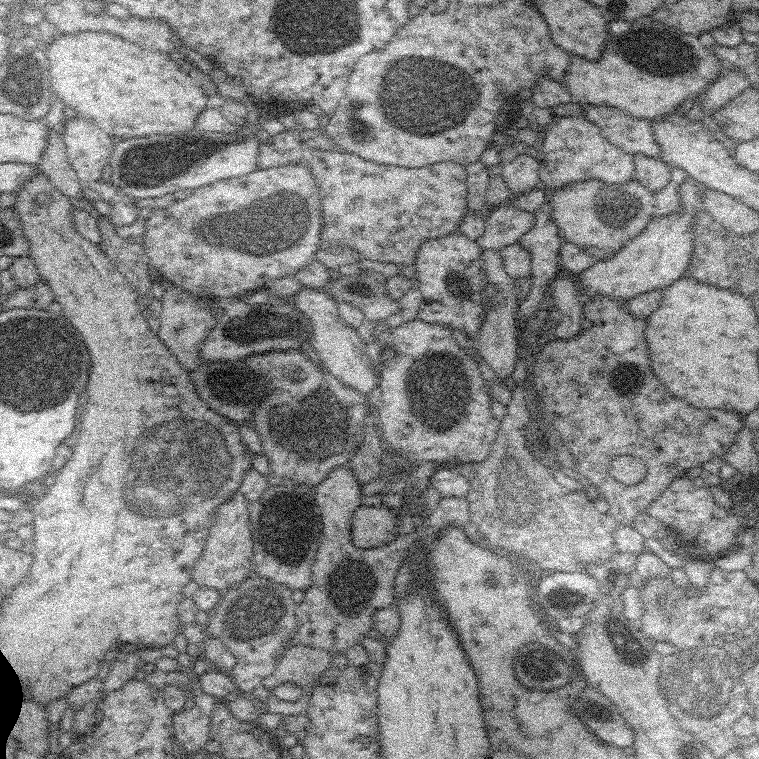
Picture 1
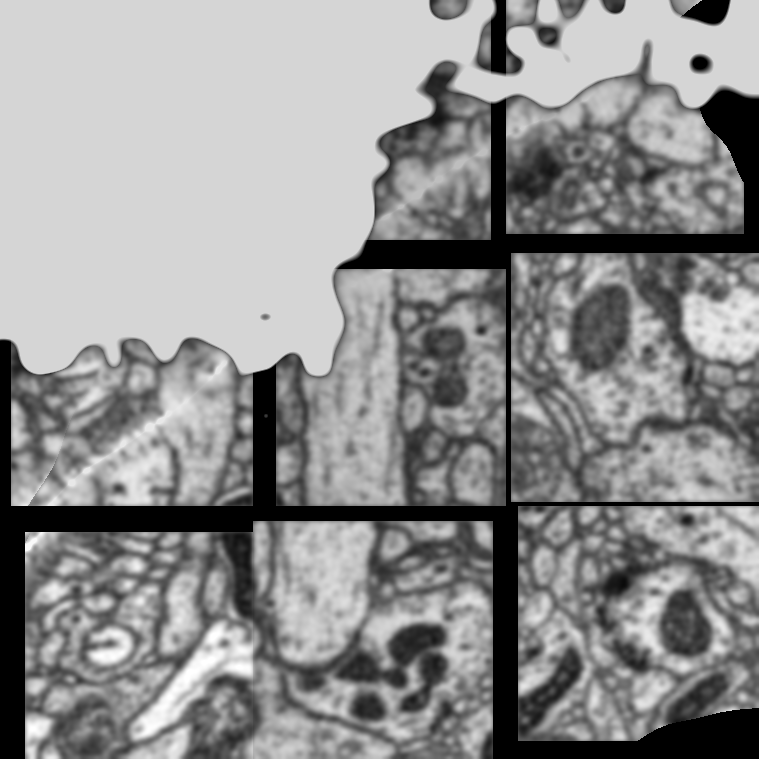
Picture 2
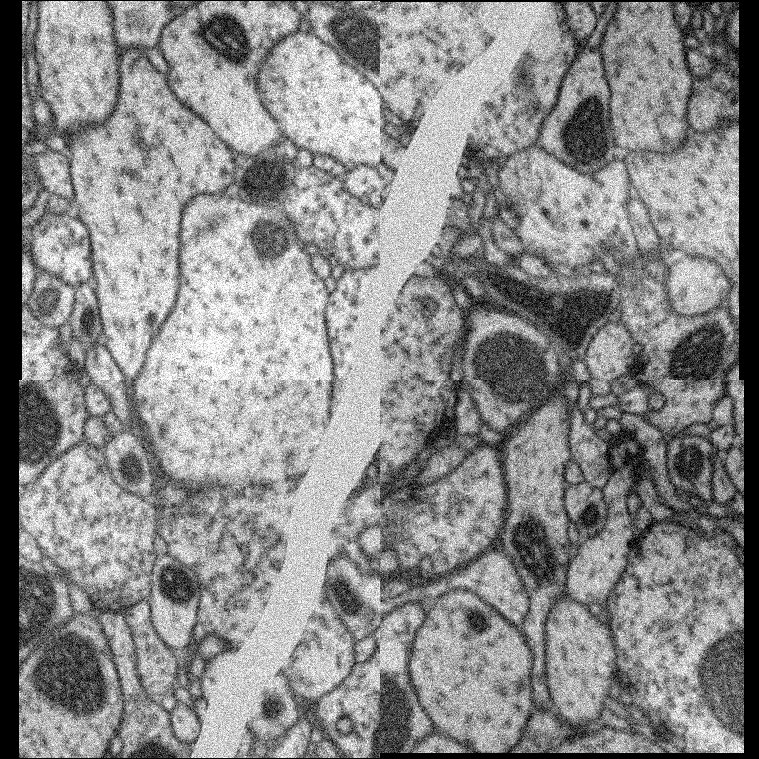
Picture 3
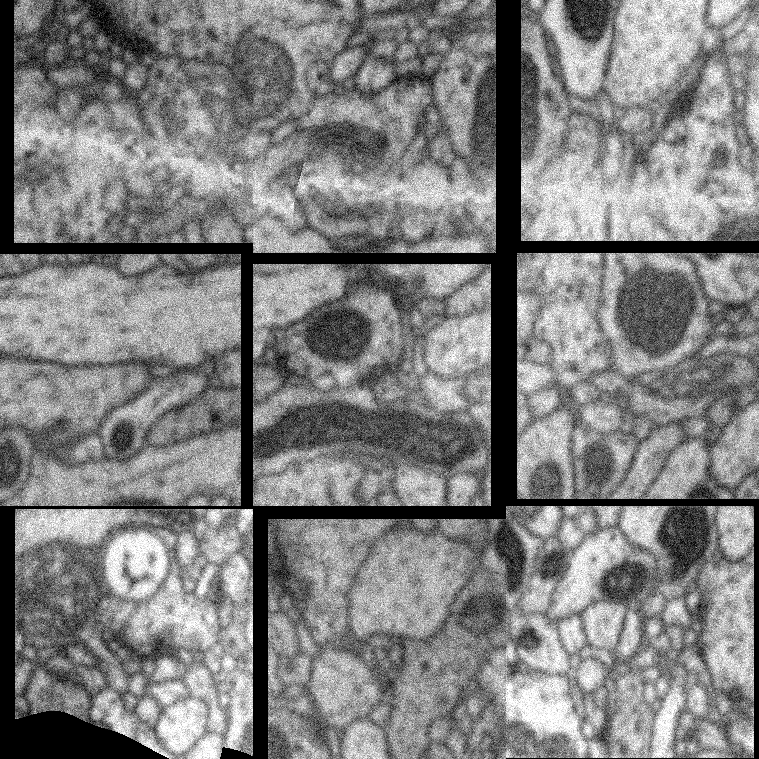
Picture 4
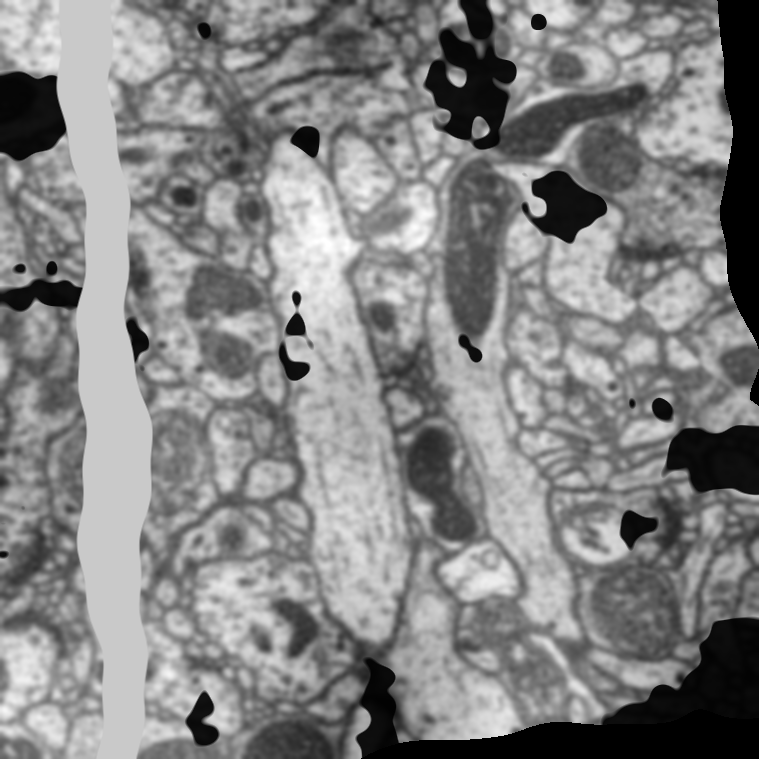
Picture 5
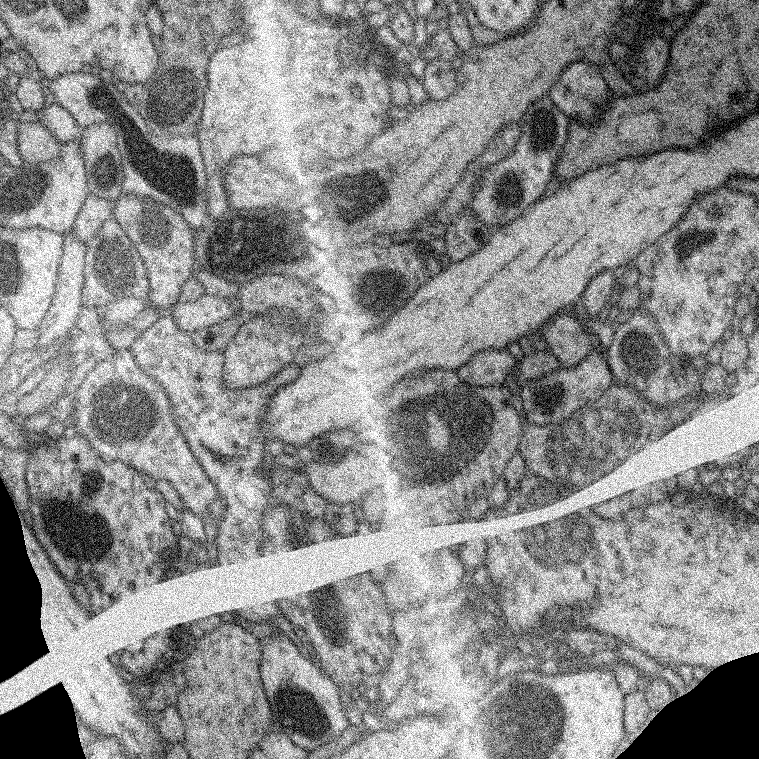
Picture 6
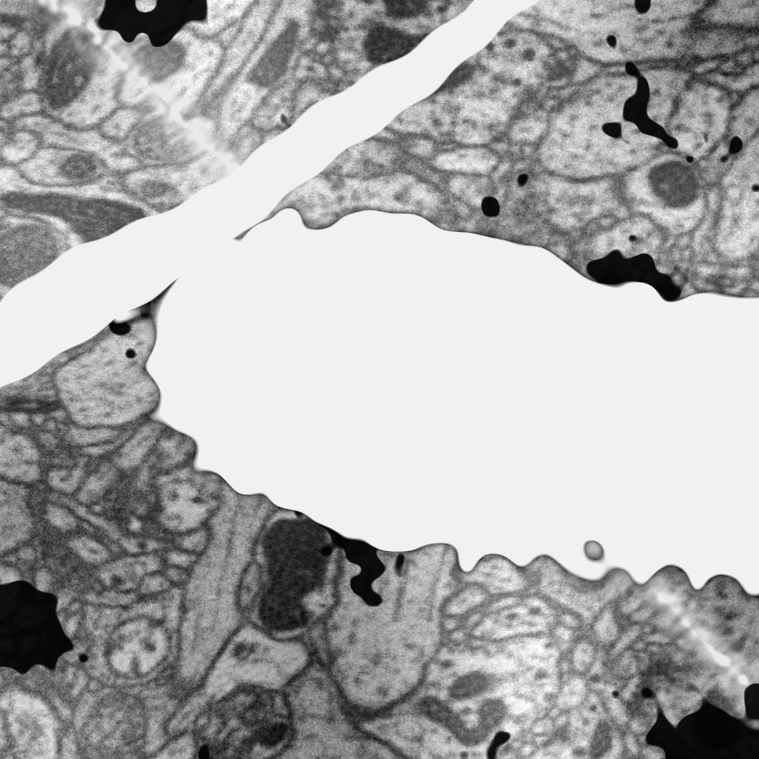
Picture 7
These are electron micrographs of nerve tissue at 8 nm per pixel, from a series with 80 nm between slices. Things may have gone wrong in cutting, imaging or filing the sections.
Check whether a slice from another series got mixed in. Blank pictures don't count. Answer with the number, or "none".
3

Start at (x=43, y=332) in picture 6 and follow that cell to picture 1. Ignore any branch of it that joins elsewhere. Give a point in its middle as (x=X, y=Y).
(x=634, y=136)

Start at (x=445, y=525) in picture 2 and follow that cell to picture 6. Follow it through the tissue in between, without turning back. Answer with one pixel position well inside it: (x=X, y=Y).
(x=569, y=342)

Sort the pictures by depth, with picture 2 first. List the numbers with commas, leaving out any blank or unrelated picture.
2, 7, 5, 6, 4, 1

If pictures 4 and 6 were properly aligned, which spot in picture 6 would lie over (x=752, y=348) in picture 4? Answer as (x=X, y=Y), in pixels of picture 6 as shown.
(x=14, y=416)

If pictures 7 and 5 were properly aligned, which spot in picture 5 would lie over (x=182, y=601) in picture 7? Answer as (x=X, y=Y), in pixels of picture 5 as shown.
(x=545, y=500)

